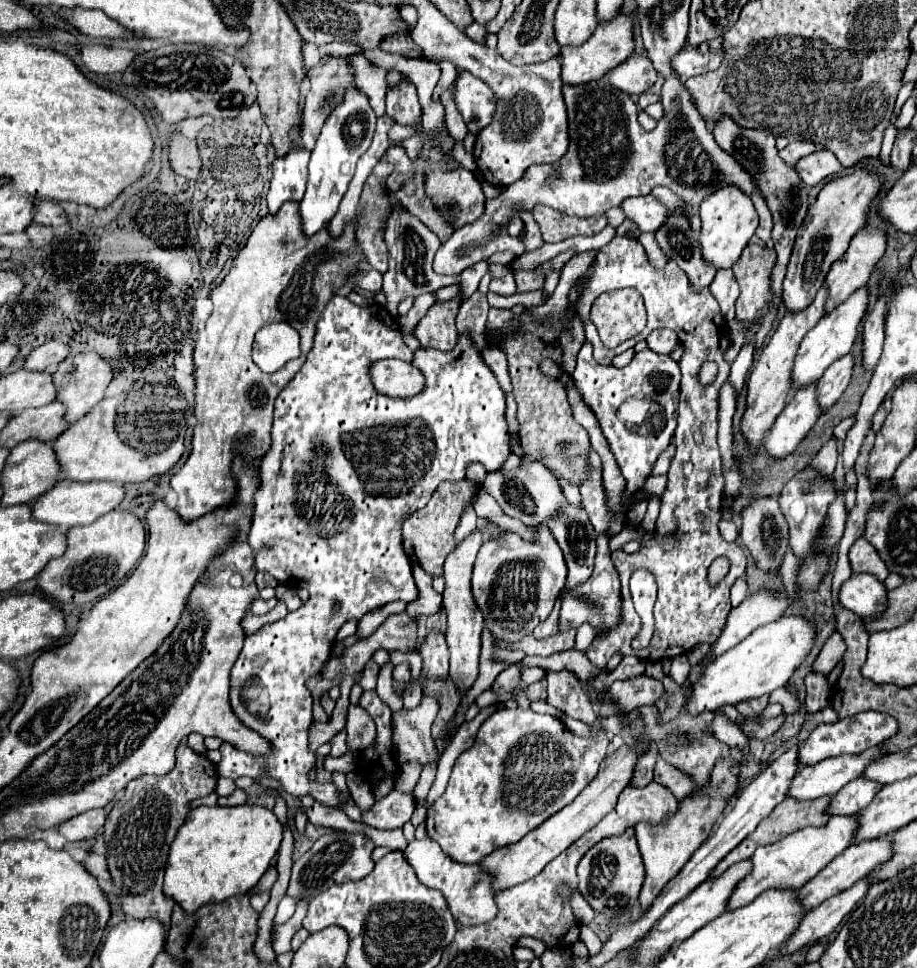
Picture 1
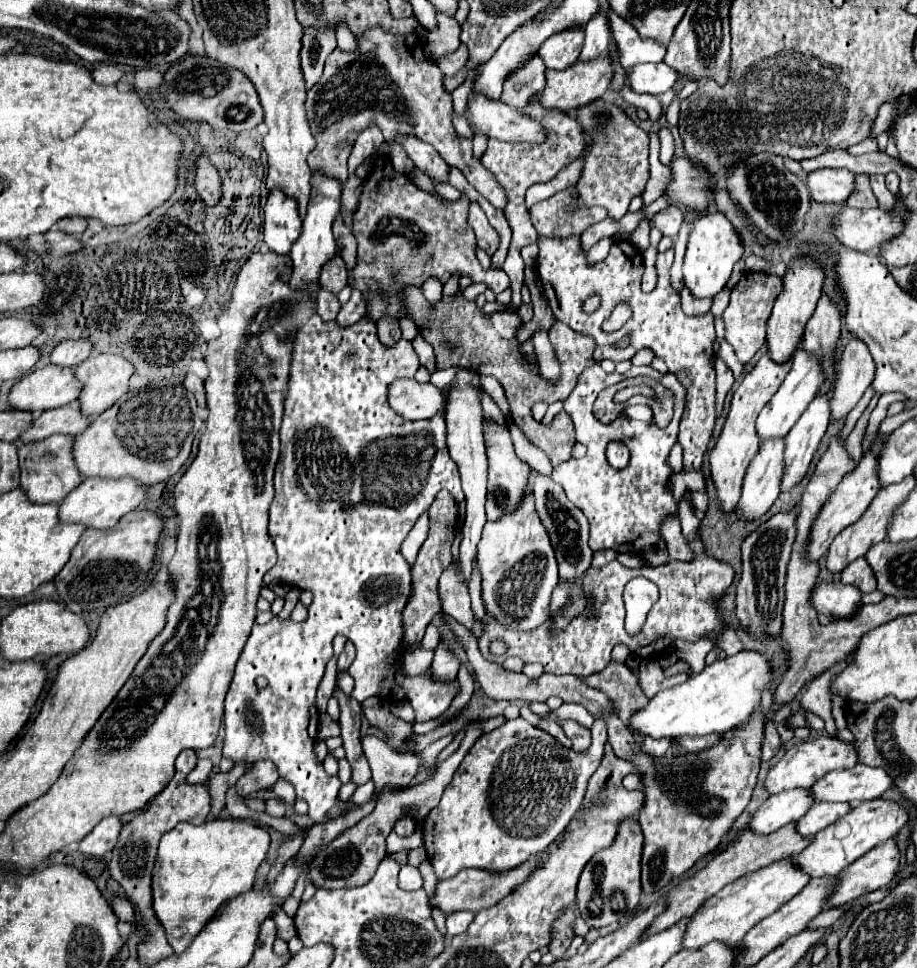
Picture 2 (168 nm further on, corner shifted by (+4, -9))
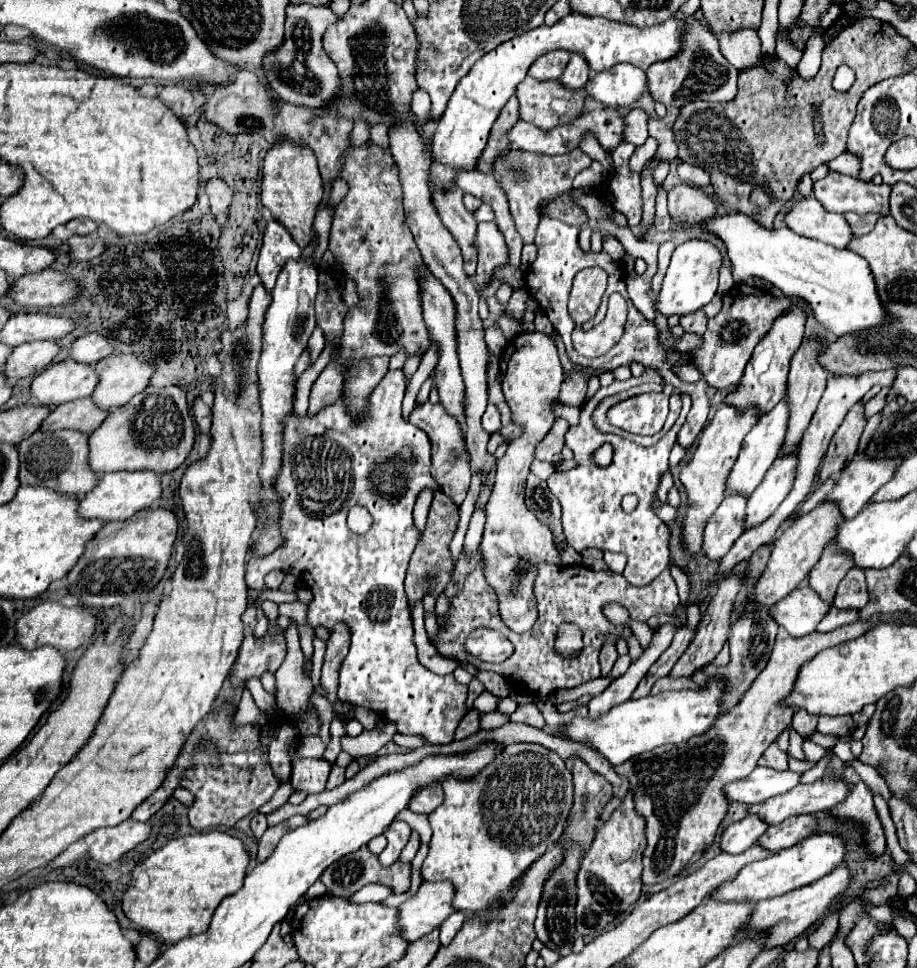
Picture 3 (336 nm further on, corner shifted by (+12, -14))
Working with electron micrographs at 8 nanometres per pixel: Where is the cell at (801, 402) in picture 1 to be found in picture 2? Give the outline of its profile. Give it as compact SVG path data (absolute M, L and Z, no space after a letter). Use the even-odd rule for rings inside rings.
M785 437L765 439L759 447L759 453L751 461L743 493L737 503L737 513L743 519L761 517L781 493L781 477L785 469Z

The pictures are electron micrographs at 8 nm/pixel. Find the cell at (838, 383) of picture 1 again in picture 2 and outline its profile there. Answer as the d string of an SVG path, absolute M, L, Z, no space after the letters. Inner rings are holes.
M819 393L809 407L803 411L799 421L787 433L785 441L785 475L783 475L783 491L789 491L795 483L803 479L809 469L809 463L819 447L819 441L829 425L829 395Z

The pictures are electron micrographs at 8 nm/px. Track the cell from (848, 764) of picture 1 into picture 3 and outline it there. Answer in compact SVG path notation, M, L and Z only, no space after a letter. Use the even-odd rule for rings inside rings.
M747 816L725 828L725 832L721 834L721 850L729 852L729 854L745 852L749 846L755 844L757 836L761 836L761 832L765 832L765 830L767 830L767 826L761 824L761 820L757 820L757 816Z

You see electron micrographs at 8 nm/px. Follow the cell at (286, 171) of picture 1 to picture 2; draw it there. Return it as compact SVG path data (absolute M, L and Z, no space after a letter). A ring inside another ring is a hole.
M271 189L265 209L263 209L263 239L267 247L275 253L289 253L291 245L297 241L301 233L301 215L299 215L299 205L297 199L285 195L281 189Z

